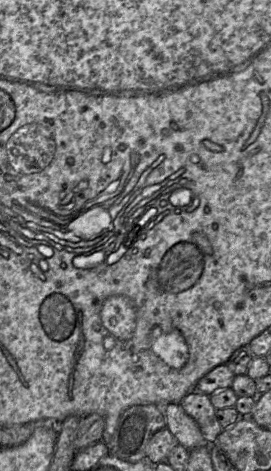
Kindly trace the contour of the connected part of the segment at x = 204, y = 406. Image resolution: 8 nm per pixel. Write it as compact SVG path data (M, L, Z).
M192 391L188 393L179 403L185 413L194 419L208 445L215 444L222 433L216 417L216 409L210 401L210 396Z

